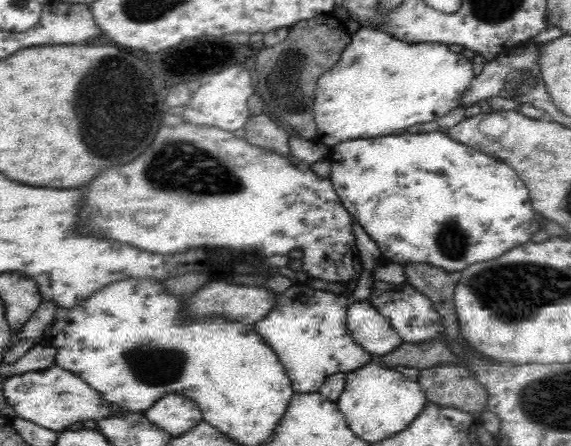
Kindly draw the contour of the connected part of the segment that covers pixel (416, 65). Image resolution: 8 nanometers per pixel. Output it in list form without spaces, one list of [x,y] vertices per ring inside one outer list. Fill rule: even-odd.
[[[361,27],[351,35],[351,43],[343,49],[341,59],[335,63],[335,67],[323,73],[323,77],[317,81],[313,109],[319,129],[317,141],[335,147],[355,139],[389,137],[391,133],[407,129],[411,125],[437,121],[439,117],[459,107],[459,101],[473,79],[473,61],[469,61],[463,53],[459,55],[449,51],[447,45],[411,45],[383,31]]]

